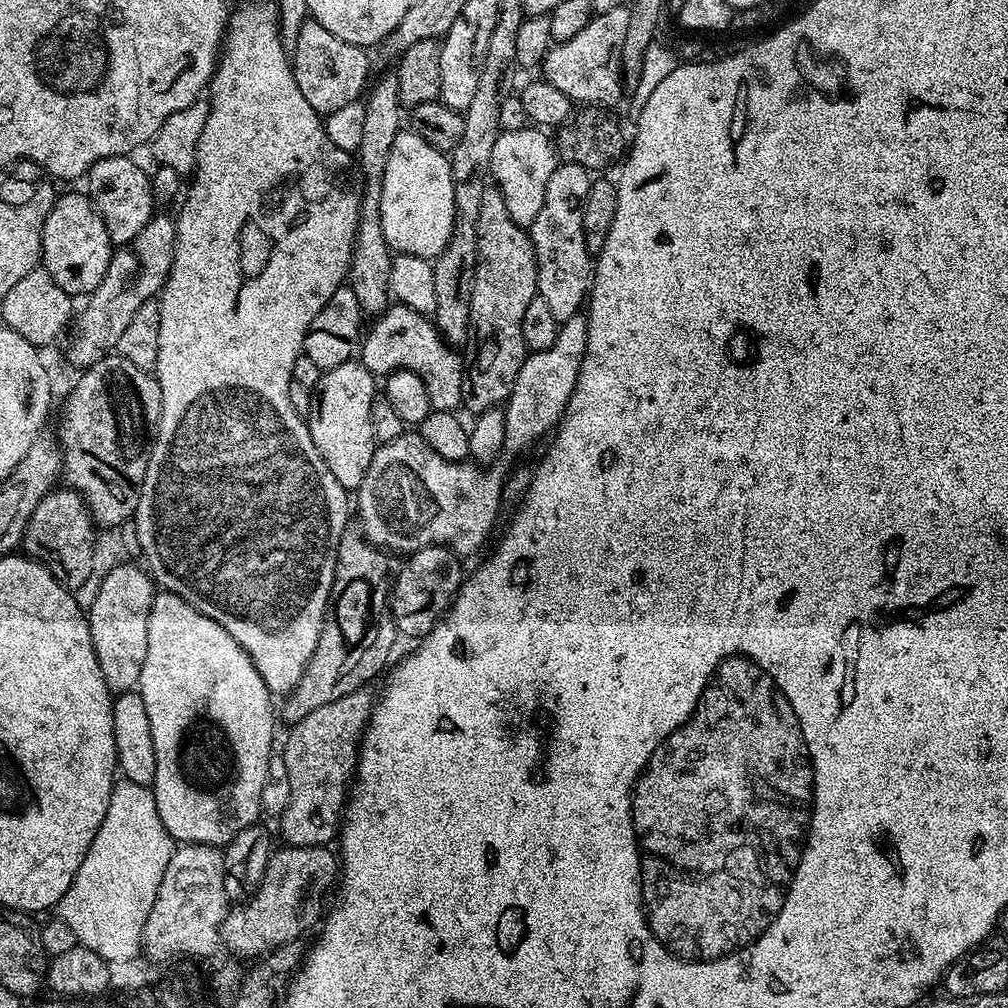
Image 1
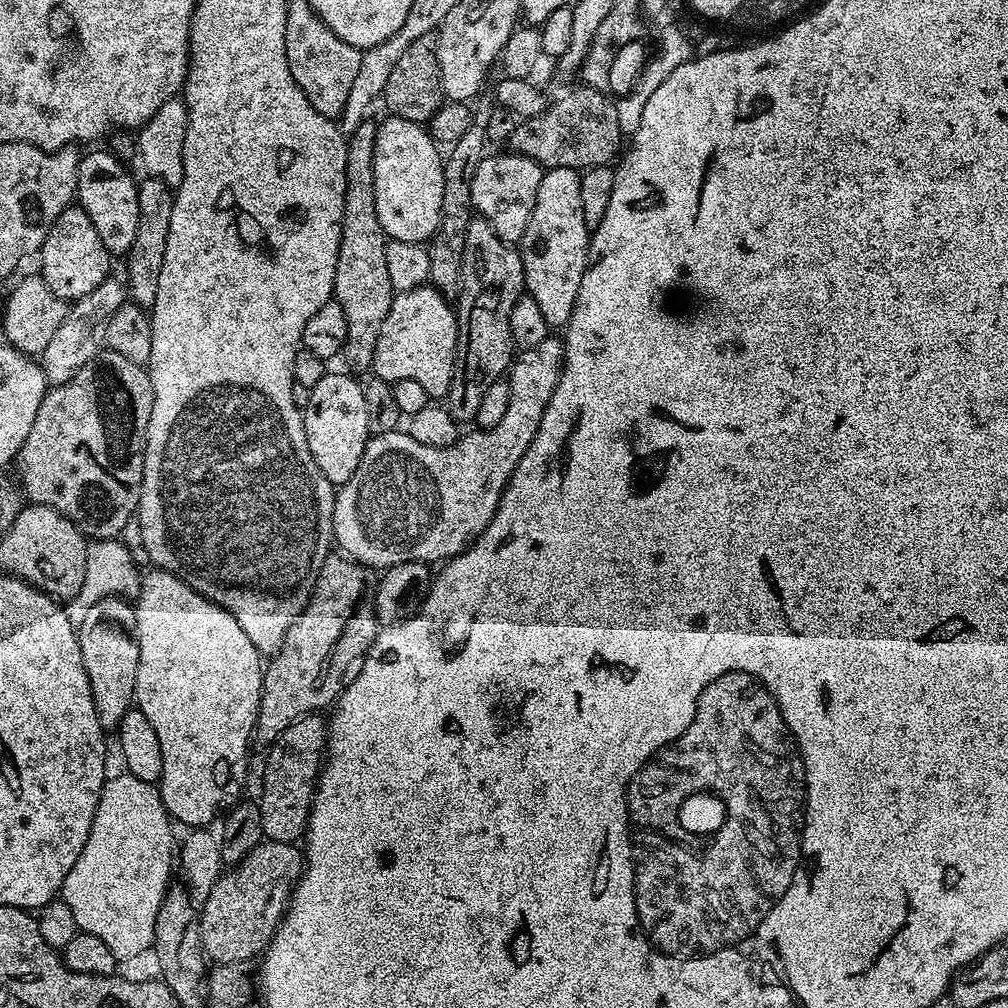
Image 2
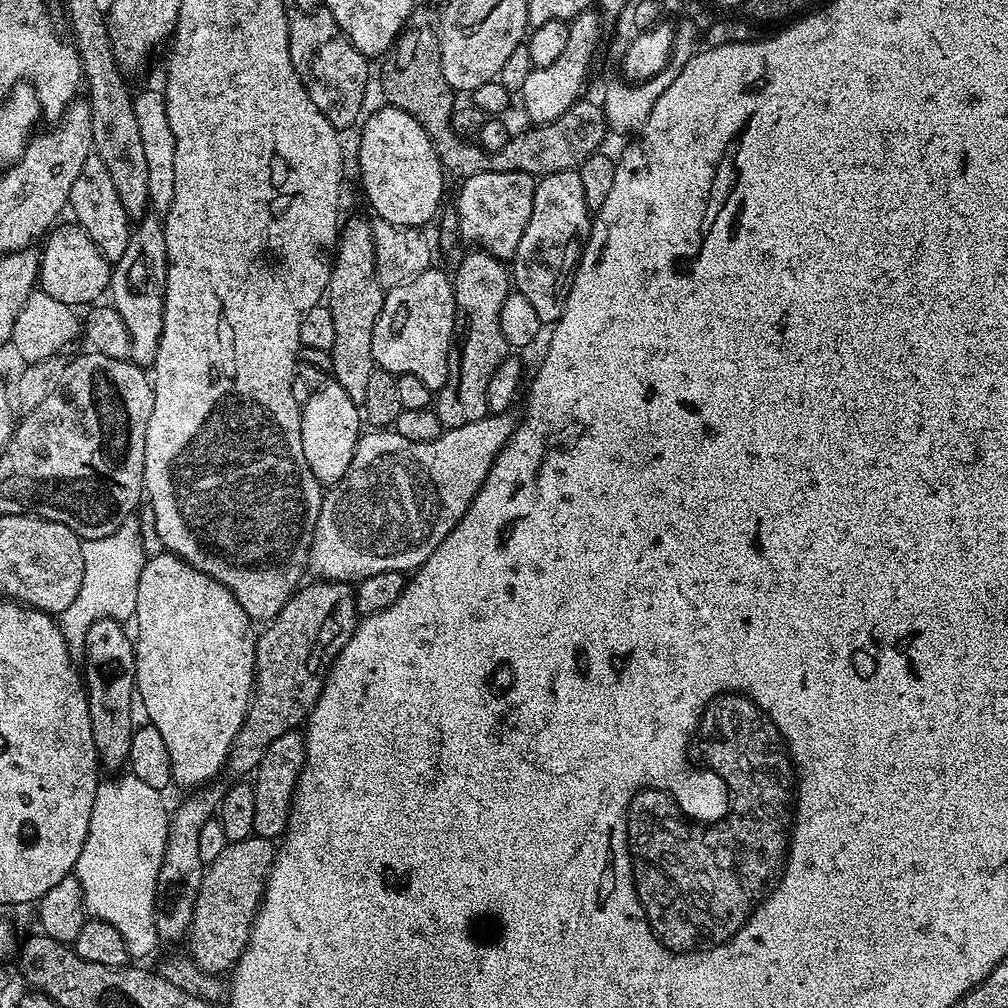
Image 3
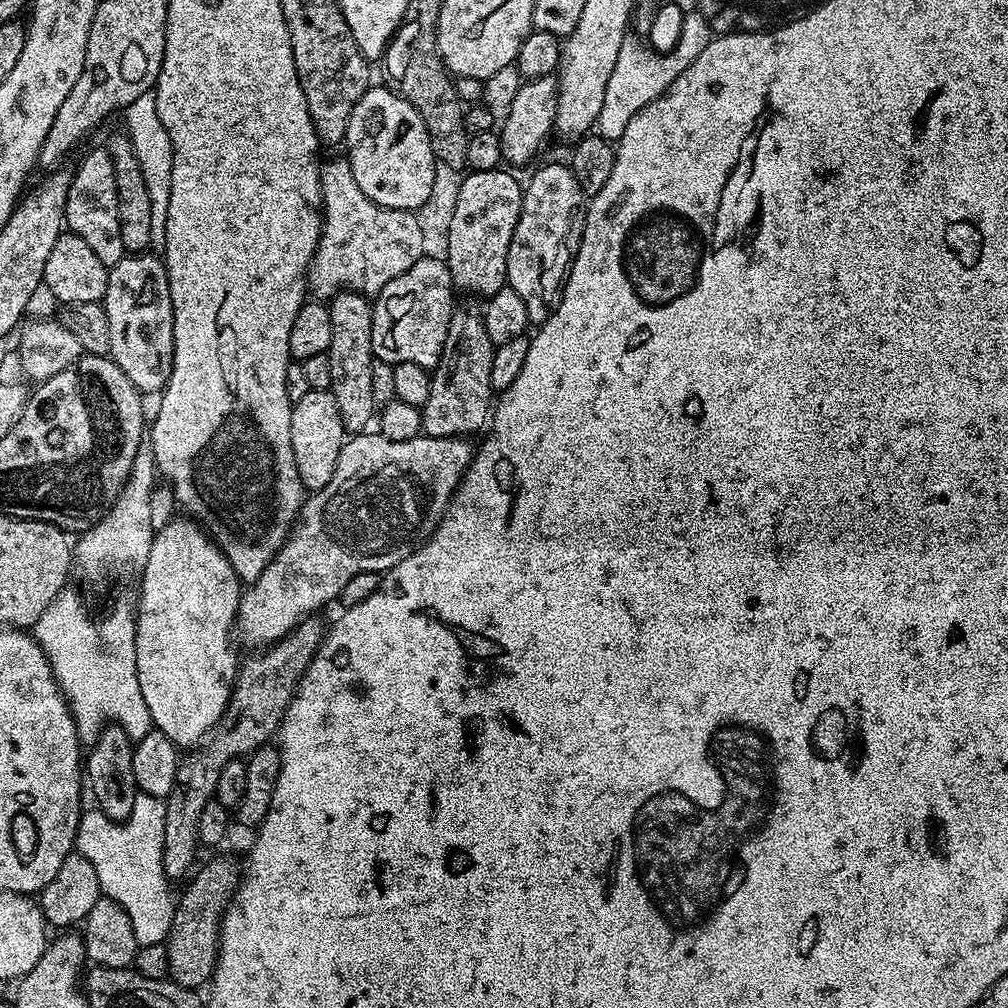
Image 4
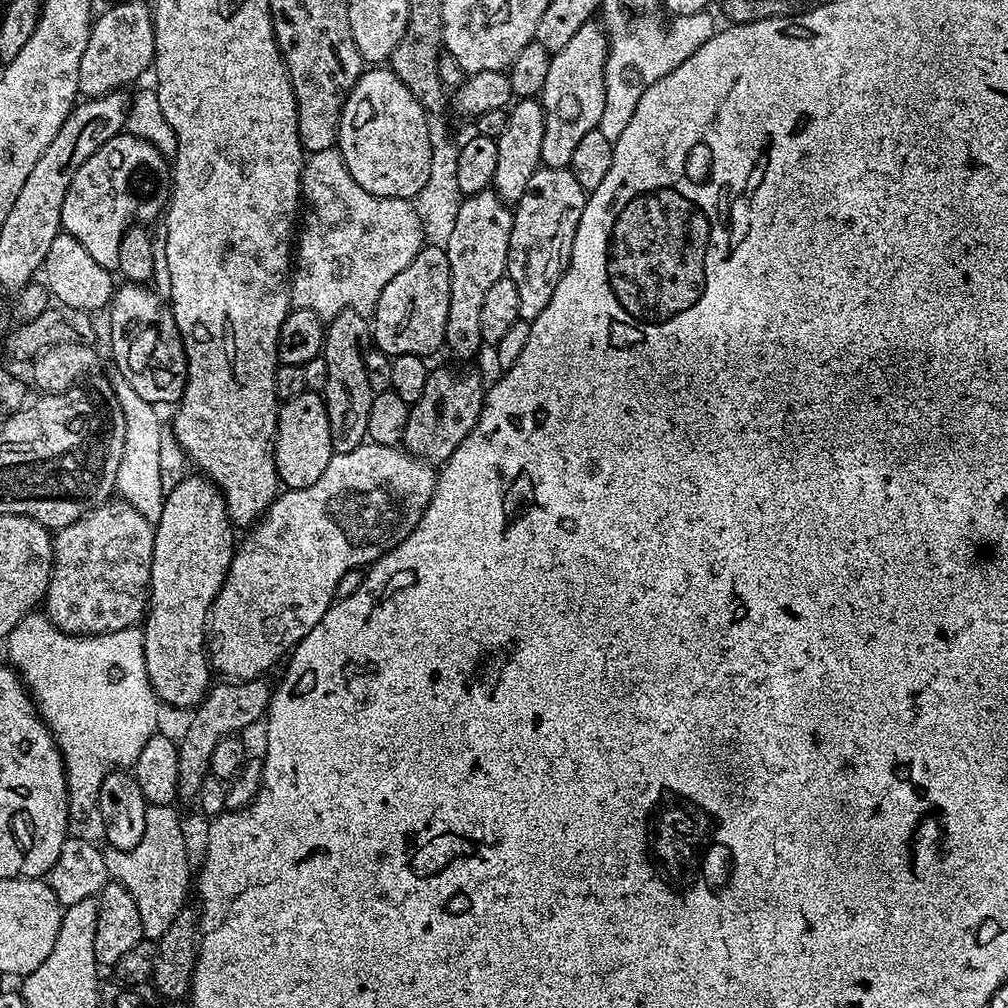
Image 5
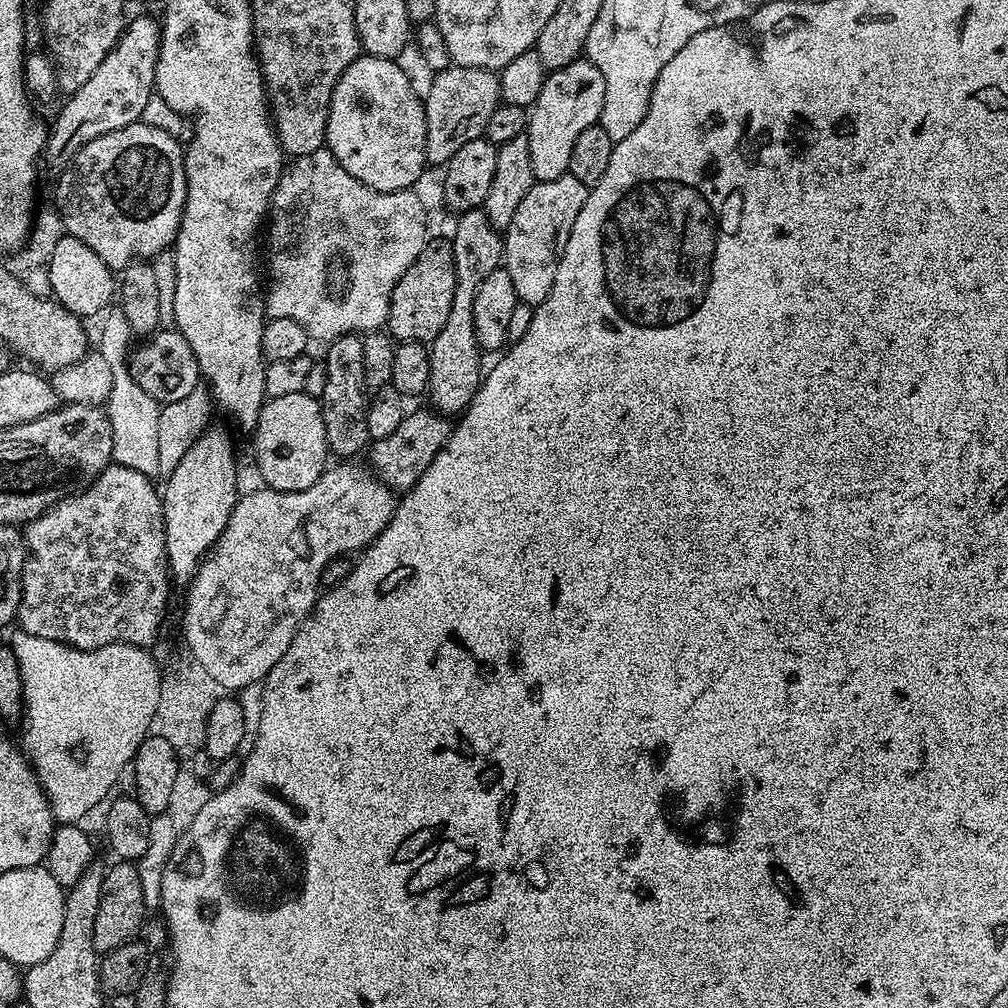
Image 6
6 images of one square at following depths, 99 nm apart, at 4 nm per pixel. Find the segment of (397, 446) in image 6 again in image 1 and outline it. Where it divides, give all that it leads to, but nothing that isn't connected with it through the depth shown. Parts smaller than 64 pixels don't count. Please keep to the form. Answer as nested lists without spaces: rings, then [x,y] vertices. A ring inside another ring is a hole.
[[[495,186],[485,187],[482,210],[478,214],[478,254],[470,294],[470,330],[466,345],[468,353],[465,351],[462,356],[465,363],[463,407],[469,408],[472,414],[503,405],[512,395],[518,382],[518,370],[522,370],[522,362],[529,353],[520,323],[526,314],[526,306],[530,306],[530,302],[537,299],[537,296],[536,255],[532,249],[531,235],[510,218],[500,189]]]

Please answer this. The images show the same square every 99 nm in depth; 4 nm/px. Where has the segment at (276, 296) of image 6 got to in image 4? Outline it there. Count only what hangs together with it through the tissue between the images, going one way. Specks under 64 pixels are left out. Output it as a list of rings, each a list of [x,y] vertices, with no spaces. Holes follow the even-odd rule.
[[[347,159],[332,160],[329,164],[327,161],[320,173],[320,185],[324,195],[324,225],[320,231],[320,245],[316,247],[312,264],[308,267],[308,286],[313,297],[331,298],[337,292],[347,290],[374,298],[380,293],[382,286],[386,286],[386,282],[391,282],[398,278],[398,274],[410,270],[410,266],[414,266],[414,262],[425,255],[426,243],[422,240],[416,212],[378,206],[378,202],[366,198],[366,194],[362,194],[362,189],[358,187],[358,182],[354,182]]]

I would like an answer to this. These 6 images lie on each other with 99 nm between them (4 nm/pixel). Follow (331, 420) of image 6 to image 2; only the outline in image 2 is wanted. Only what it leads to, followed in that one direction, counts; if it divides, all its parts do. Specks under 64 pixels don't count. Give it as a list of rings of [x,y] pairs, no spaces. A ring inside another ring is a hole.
[[[365,118],[347,137],[346,150],[346,202],[342,210],[342,242],[338,250],[338,266],[334,270],[334,298],[346,314],[346,342],[343,359],[348,359],[347,367],[371,369],[374,350],[378,346],[378,334],[386,314],[390,314],[394,289],[390,282],[390,270],[386,270],[386,237],[382,222],[378,222],[378,206],[374,206],[374,142],[377,121]]]

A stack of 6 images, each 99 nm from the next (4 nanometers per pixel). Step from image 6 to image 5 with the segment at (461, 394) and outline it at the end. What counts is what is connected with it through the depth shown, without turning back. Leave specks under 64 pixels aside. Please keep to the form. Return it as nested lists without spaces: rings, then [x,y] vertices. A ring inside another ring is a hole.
[[[485,190],[473,196],[464,196],[458,206],[454,230],[446,241],[450,262],[450,314],[446,322],[444,342],[460,360],[472,360],[484,344],[482,338],[482,305],[494,282],[508,270],[510,230],[513,209],[504,203],[495,190]]]

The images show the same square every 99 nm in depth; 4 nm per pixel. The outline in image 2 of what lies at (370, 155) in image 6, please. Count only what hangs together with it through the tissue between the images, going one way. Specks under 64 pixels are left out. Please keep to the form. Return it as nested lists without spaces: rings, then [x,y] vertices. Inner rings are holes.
[[[389,115],[387,119],[379,121],[374,142],[374,206],[378,206],[378,222],[382,222],[382,230],[388,240],[424,244],[431,241],[442,218],[442,152],[424,124],[416,124],[401,116]]]

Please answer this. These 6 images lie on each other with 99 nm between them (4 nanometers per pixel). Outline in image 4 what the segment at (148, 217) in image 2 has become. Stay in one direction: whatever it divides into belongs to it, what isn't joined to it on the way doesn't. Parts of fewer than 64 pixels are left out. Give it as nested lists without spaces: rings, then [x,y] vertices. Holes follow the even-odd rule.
[[[126,254],[108,269],[103,301],[110,322],[108,356],[142,394],[164,391],[174,358],[174,306],[170,302],[168,272],[156,254]]]

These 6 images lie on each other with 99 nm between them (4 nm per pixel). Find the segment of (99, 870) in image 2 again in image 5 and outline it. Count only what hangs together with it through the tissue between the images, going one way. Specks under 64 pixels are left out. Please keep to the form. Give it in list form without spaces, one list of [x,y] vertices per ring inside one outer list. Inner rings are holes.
[[[158,804],[149,807],[146,814],[146,830],[142,842],[132,850],[103,849],[109,877],[115,883],[126,886],[138,906],[142,918],[144,939],[157,941],[170,930],[170,922],[185,907],[184,900],[190,896],[190,876],[188,880],[188,848],[184,845],[184,828],[180,816],[172,804]]]

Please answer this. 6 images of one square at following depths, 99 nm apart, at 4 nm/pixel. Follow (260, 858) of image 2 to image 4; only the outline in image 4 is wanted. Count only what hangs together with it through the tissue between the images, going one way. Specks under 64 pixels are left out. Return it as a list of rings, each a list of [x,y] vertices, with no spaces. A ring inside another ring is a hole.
[[[212,860],[209,864],[202,864],[187,881],[188,889],[181,896],[179,893],[166,941],[168,976],[172,983],[193,990],[200,990],[203,984],[205,987],[212,979],[220,953],[220,922],[242,879],[241,865],[236,865],[232,860]]]

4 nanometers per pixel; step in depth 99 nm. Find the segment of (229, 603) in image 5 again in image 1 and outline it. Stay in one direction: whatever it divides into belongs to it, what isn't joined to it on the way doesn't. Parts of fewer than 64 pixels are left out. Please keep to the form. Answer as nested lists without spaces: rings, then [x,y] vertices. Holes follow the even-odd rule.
[[[587,315],[575,316],[560,324],[554,346],[528,353],[522,362],[522,370],[518,370],[518,382],[503,409],[506,422],[505,453],[526,451],[535,440],[542,439],[544,435],[547,437],[559,424],[578,382],[578,370],[586,354],[587,333]],[[405,434],[388,444],[380,444],[370,462],[370,470],[366,470],[366,478],[362,478],[354,492],[354,512],[360,515],[358,528],[376,549],[389,553],[411,554],[435,544],[443,544],[457,554],[476,552],[487,542],[500,512],[500,495],[504,488],[506,492],[506,476],[504,480],[498,469],[442,458],[442,454],[434,454],[418,434]]]

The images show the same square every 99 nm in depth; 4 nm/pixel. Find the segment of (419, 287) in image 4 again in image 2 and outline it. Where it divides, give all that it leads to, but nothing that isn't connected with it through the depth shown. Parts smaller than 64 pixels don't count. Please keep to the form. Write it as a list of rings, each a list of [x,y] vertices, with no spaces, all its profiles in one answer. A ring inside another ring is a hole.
[[[431,286],[396,292],[392,297],[390,314],[382,322],[378,346],[374,350],[371,371],[389,382],[409,380],[418,382],[433,401],[445,399],[454,378],[458,322],[455,307],[438,289]]]

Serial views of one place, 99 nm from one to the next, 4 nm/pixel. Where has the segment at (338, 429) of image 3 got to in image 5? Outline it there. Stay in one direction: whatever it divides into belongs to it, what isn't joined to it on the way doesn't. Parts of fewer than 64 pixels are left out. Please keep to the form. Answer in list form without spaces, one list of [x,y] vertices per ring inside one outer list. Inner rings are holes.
[[[304,391],[279,405],[276,418],[276,469],[285,489],[314,486],[333,455],[330,442],[330,422],[321,393]]]

